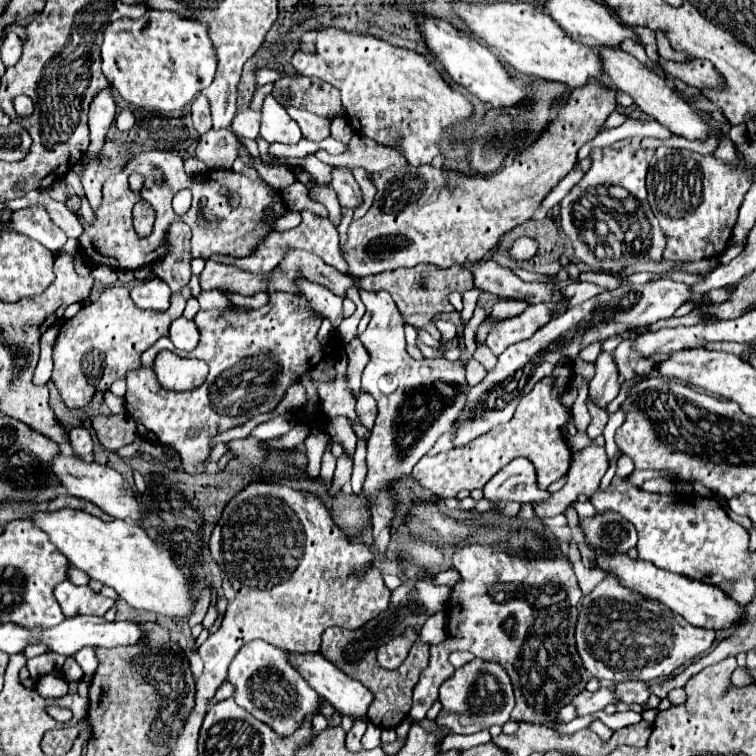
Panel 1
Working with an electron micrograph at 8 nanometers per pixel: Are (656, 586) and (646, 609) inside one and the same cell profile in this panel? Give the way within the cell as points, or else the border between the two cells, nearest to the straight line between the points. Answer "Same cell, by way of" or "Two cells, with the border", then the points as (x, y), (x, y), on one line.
Two cells, with the border (607, 576), (618, 579), (623, 586), (636, 590), (643, 598), (664, 604), (693, 626), (714, 629), (715, 631)

